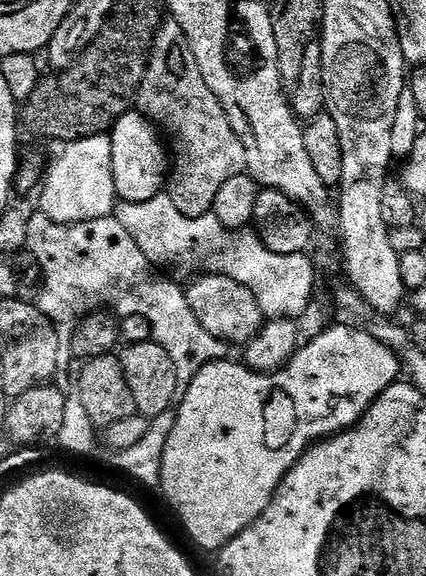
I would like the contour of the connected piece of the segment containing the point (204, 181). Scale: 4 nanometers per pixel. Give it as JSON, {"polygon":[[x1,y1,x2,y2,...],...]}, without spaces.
{"polygon":[[170,28,155,39,147,61,148,70,138,93,139,113,159,127,166,138,168,133,172,159,166,192,174,200,174,208,187,218,200,218,211,211,218,188,230,176,245,173,244,145,238,140,215,92,203,83,178,29]]}

